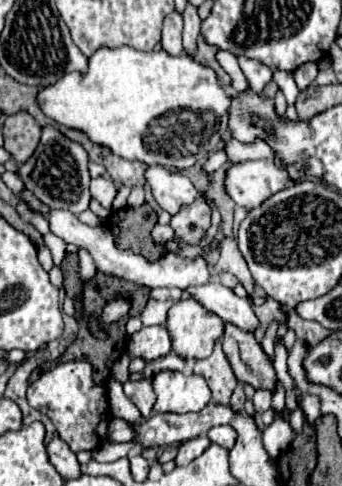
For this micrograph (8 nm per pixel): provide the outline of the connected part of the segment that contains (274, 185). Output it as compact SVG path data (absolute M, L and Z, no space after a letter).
M273 156L265 160L235 164L227 172L225 180L229 196L235 200L237 206L245 208L247 212L263 204L263 200L271 198L275 192L289 188L293 184L295 180L291 180L287 166L275 162Z

